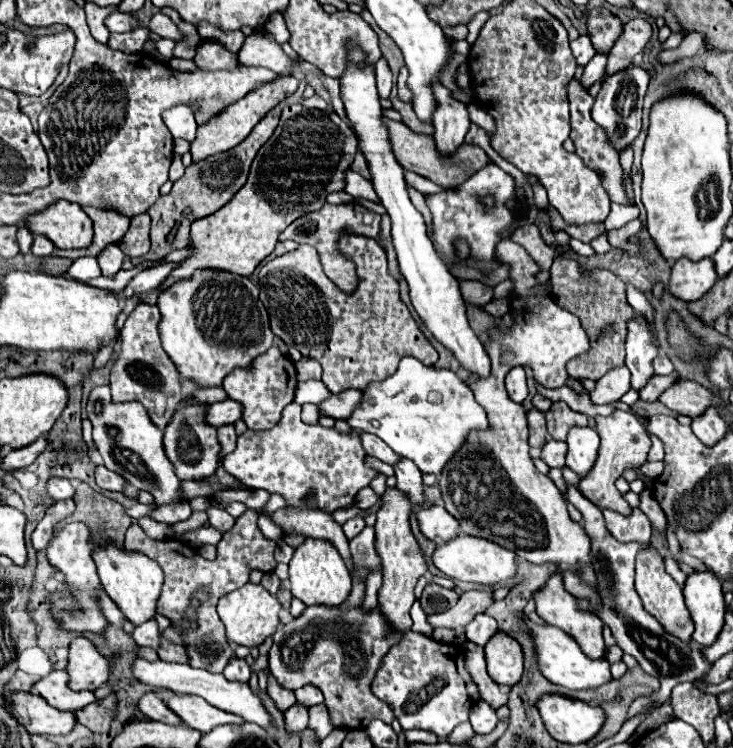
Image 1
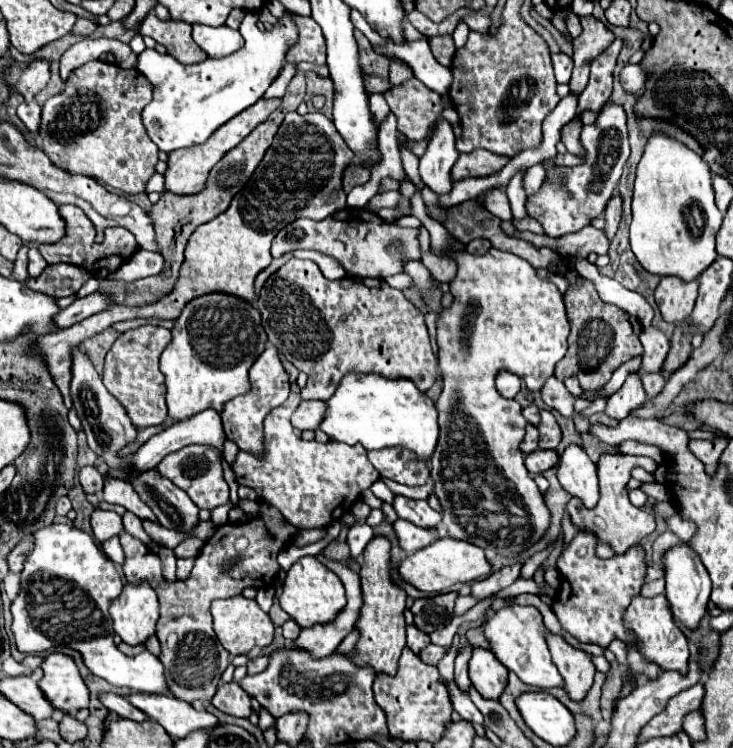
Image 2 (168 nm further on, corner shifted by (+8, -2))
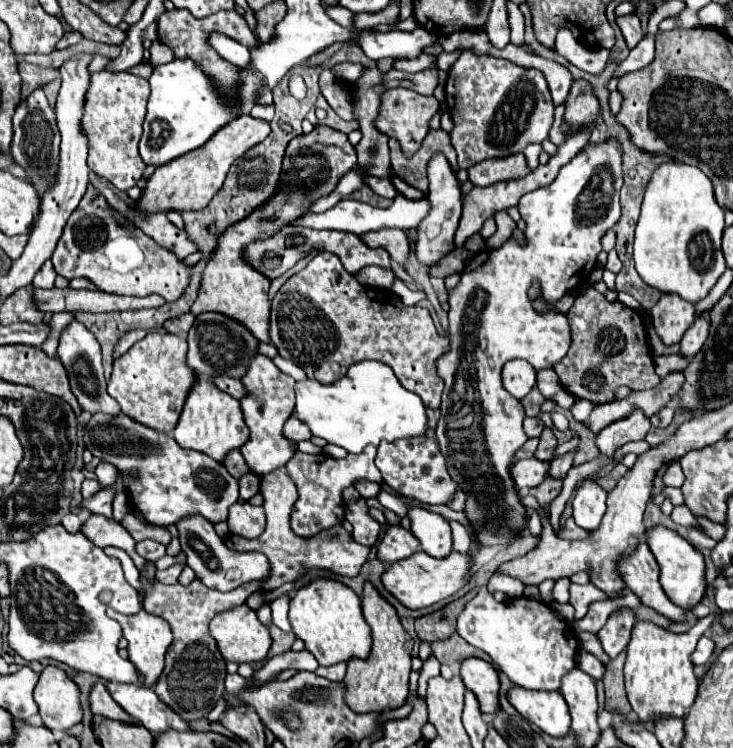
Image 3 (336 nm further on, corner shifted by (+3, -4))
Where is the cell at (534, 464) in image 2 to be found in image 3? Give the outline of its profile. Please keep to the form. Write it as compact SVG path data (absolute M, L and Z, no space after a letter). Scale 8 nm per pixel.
M521 459L513 461L511 465L511 477L515 481L515 489L525 491L529 487L537 487L549 473L549 463L547 461L535 461L531 459Z

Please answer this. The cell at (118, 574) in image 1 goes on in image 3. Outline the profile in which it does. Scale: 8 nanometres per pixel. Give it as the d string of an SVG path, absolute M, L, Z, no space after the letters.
M139 611L137 615L119 615L117 619L123 627L123 637L127 639L127 653L129 653L129 661L135 665L137 673L139 673L139 683L143 687L153 687L159 679L159 675L163 673L165 667L165 653L171 647L171 629L167 627L167 621L163 621L157 615L151 615L147 611Z

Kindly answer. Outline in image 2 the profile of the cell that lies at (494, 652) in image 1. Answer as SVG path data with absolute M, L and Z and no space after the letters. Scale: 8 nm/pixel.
M476 647L470 659L470 681L486 699L498 699L508 685L508 671L490 649Z

